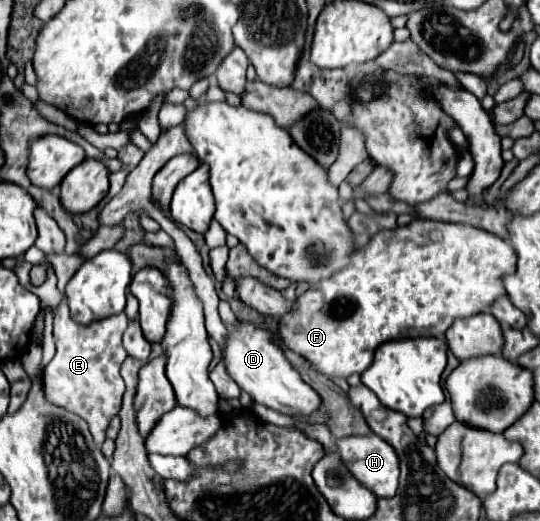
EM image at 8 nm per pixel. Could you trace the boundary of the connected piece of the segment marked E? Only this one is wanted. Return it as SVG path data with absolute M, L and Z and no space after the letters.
M66 299L62 301L54 317L56 355L44 367L44 397L56 407L64 407L74 415L80 415L88 423L96 445L104 443L108 423L120 411L122 405L124 381L120 377L120 365L128 355L122 347L122 333L126 331L126 325L126 313L118 313L90 325L80 325L72 321Z

